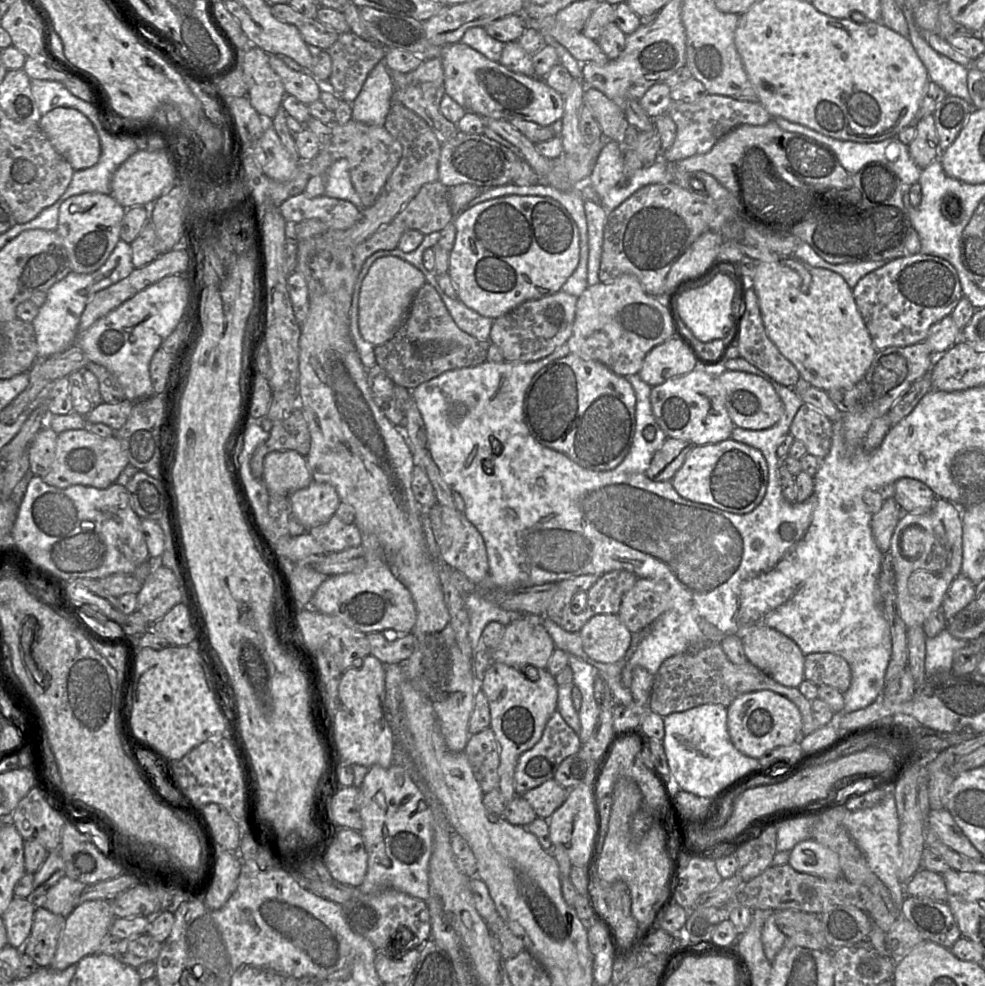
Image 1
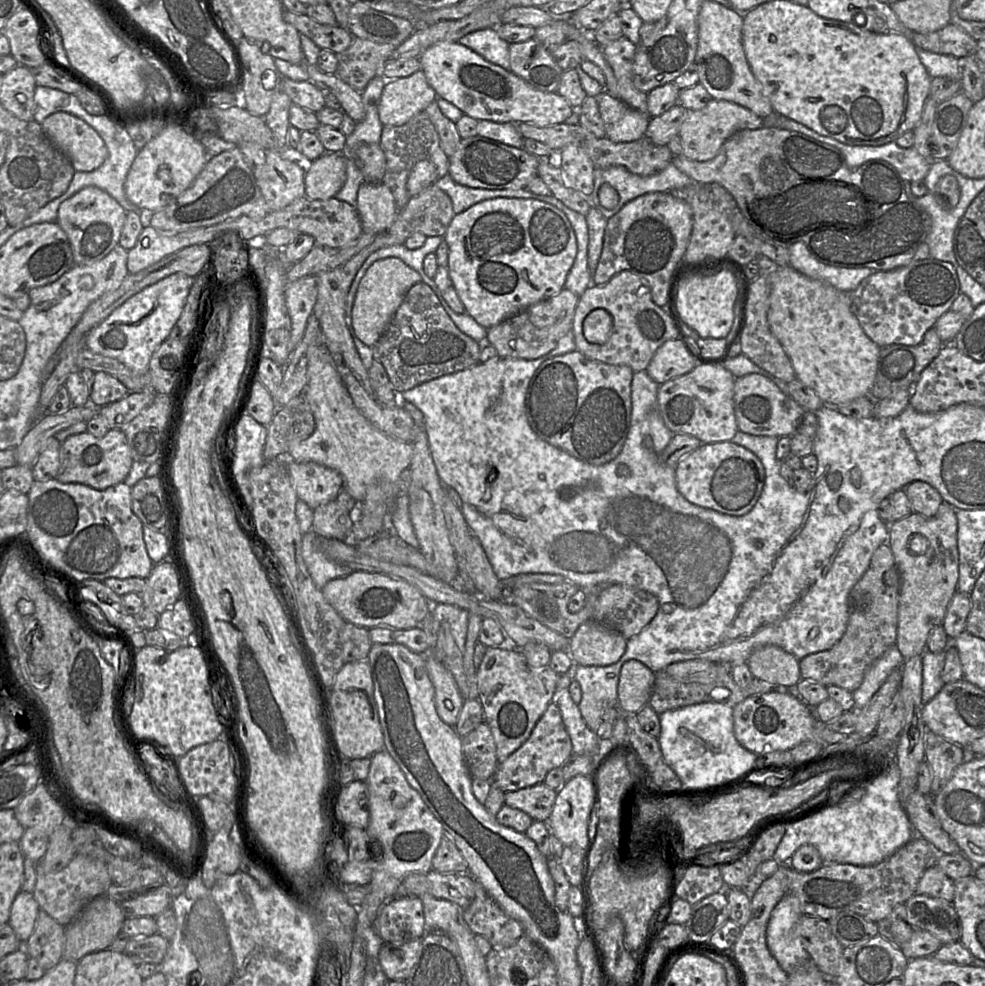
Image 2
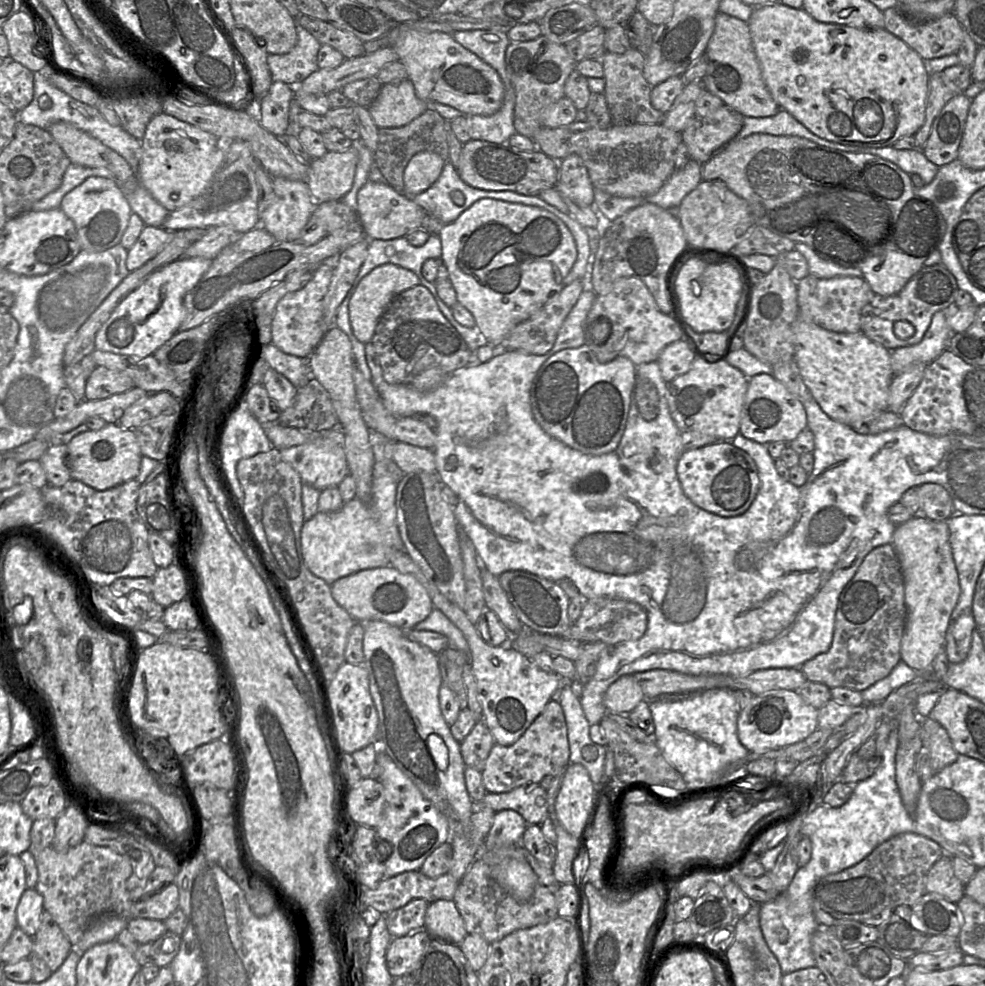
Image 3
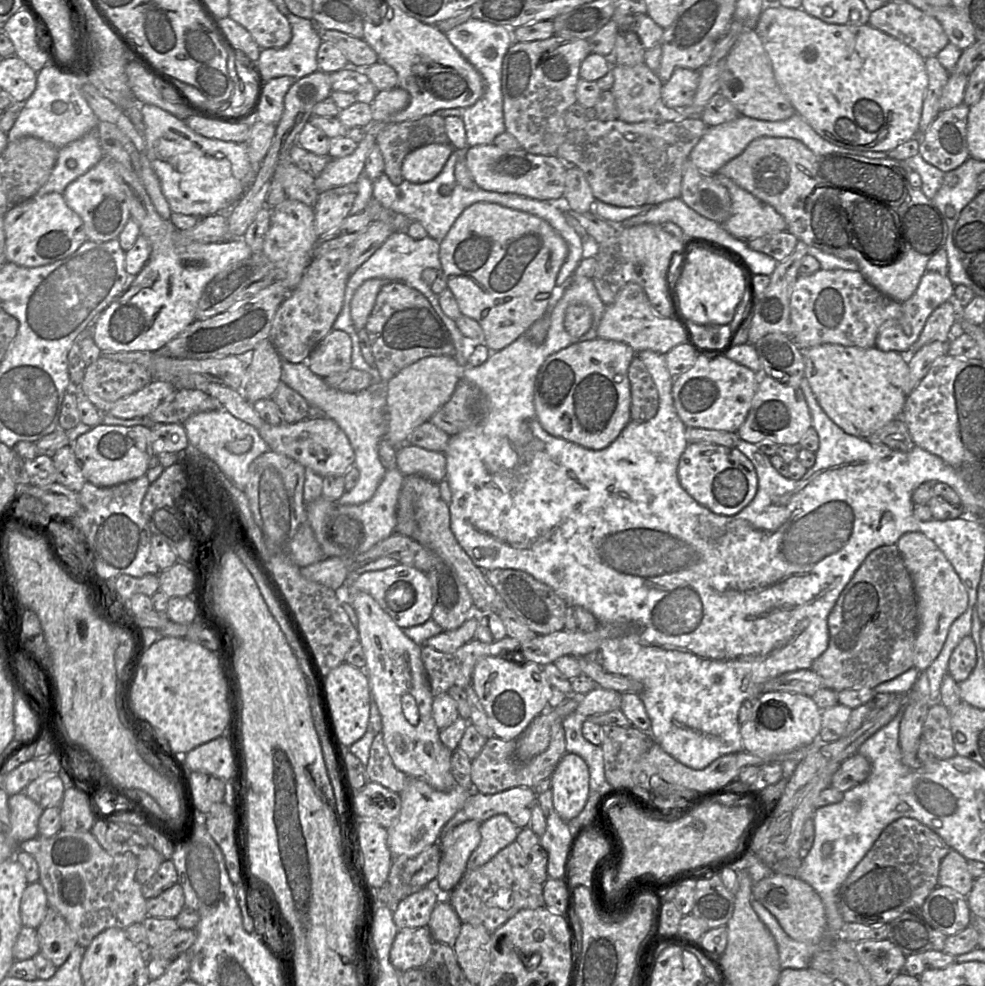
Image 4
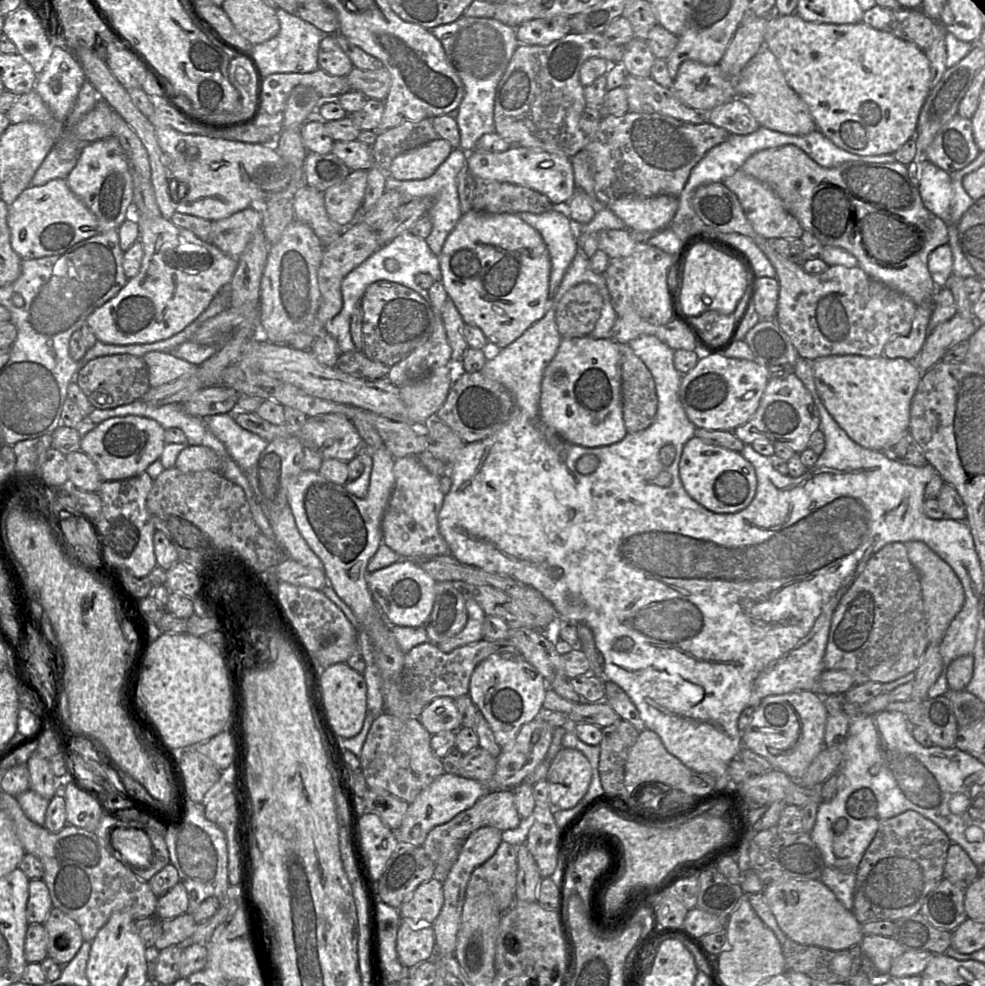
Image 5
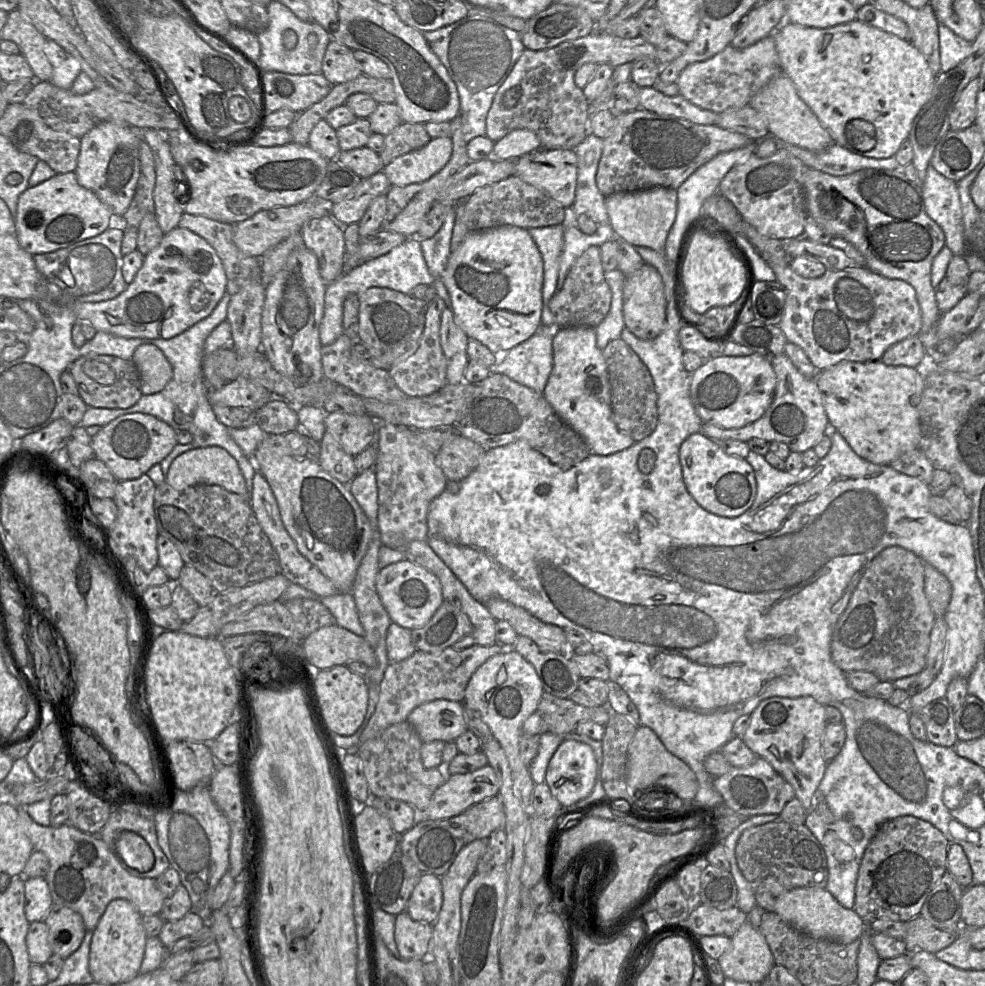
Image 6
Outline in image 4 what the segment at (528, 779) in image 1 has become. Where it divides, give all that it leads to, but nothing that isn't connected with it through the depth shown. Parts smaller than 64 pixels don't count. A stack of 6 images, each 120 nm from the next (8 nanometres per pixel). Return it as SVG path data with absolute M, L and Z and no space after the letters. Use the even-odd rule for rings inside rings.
M562 723L551 727L551 740L547 749L529 762L521 762L515 754L516 740L504 741L496 736L487 740L479 755L471 763L471 780L474 790L482 794L495 794L513 787L535 787L541 780L550 778L566 751Z

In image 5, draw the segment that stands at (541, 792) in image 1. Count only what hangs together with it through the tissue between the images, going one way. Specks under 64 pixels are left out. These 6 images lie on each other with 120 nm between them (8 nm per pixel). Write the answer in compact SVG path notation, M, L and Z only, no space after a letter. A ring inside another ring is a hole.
M513 789L489 791L471 808L459 813L450 821L434 827L428 833L422 847L435 865L452 866L464 841L477 829L493 826L505 832L511 829L524 828L524 821L515 806Z

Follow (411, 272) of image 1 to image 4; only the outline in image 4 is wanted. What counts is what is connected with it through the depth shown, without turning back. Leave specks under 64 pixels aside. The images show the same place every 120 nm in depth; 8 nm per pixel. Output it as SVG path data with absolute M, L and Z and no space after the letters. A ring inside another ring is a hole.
M373 278L365 281L356 290L350 303L350 315L357 331L365 328L381 288L392 281L394 280Z

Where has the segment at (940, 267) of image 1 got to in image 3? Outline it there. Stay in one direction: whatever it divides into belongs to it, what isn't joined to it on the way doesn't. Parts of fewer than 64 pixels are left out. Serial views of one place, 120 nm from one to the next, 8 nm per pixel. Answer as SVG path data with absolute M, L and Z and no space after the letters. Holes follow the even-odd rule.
M944 265L923 266L899 293L888 297L874 295L861 311L861 331L870 340L890 351L915 345L923 339L933 315L946 309L955 301L958 289L955 277ZM900 320L908 321L915 327L911 337L901 339L895 335L893 327L895 322Z

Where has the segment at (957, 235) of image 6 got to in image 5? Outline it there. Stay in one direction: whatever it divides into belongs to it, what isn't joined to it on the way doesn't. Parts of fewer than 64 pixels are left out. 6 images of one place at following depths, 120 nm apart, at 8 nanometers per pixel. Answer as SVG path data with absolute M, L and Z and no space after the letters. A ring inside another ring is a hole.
M924 157L918 158L920 167L919 193L924 206L948 225L953 188L950 174Z

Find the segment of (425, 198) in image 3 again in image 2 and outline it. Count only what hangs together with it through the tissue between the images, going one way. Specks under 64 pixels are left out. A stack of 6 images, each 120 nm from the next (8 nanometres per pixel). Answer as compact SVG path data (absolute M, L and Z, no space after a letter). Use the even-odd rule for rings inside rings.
M449 174L437 179L434 184L449 196L455 215L466 211L479 202L499 197L535 199L560 206L557 198L552 194L548 196L538 195L530 192L527 188L518 190L471 188L456 183Z

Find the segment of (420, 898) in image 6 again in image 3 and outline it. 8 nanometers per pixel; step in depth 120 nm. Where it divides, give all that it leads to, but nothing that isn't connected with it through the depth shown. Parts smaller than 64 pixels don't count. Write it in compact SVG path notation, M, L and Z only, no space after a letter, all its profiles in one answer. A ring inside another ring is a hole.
M413 899L405 906L383 914L392 938L408 935L424 927L425 913L429 904L424 899Z

